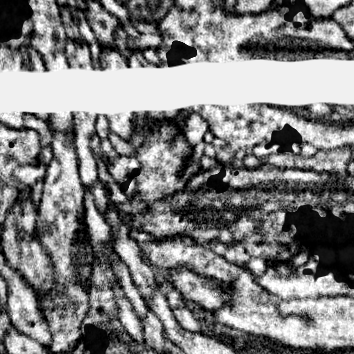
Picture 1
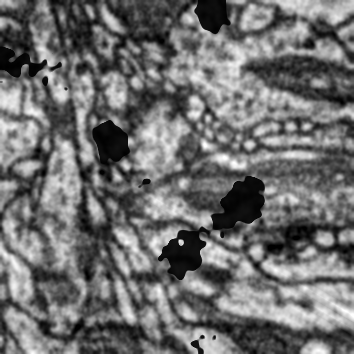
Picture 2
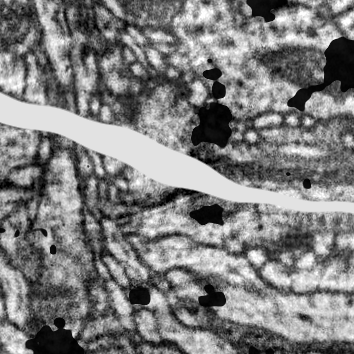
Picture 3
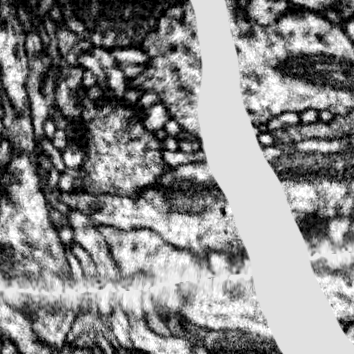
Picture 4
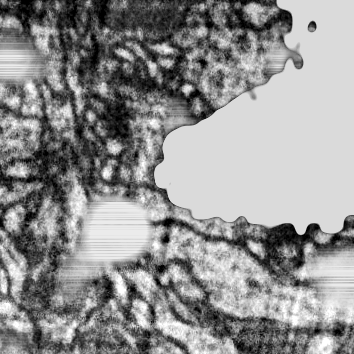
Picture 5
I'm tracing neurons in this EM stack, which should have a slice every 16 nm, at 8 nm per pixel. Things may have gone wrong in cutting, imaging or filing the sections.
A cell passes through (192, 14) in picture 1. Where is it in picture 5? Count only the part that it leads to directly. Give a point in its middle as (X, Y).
(248, 76)

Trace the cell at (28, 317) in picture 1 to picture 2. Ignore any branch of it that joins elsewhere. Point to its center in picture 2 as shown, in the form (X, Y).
(21, 280)

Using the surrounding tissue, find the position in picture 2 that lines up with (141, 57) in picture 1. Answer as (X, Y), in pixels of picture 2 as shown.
(142, 75)

